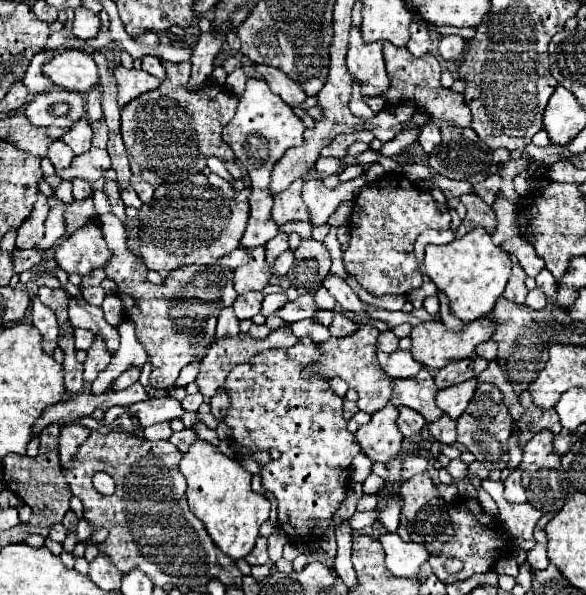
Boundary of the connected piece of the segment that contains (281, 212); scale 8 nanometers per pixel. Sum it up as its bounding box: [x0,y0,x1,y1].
[272,181,308,227]

